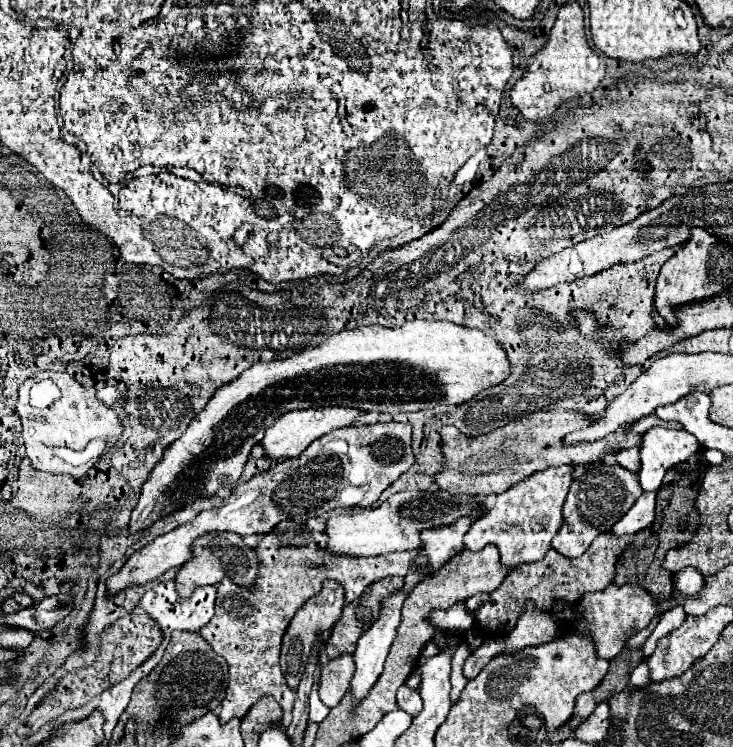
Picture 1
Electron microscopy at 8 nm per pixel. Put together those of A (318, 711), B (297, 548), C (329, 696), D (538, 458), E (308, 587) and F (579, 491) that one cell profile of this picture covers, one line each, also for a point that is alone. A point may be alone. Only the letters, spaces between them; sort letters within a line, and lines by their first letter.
A
B E
C
D
F

